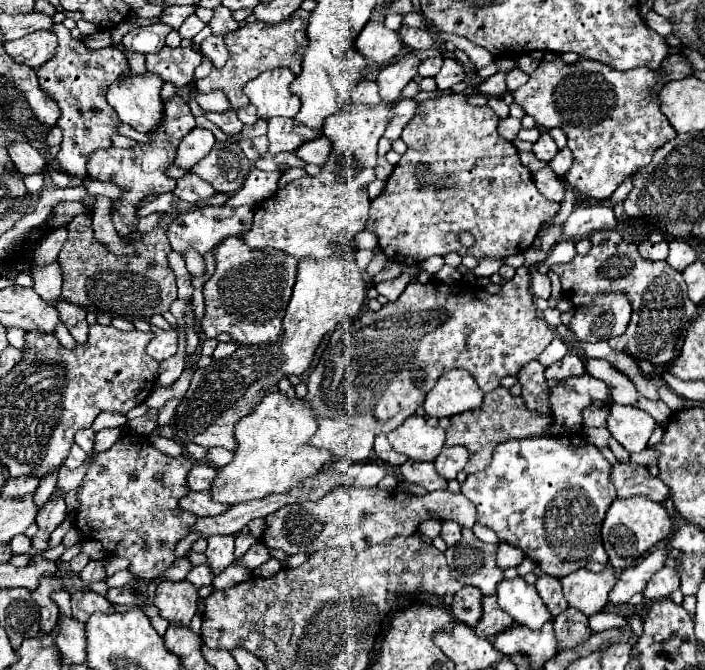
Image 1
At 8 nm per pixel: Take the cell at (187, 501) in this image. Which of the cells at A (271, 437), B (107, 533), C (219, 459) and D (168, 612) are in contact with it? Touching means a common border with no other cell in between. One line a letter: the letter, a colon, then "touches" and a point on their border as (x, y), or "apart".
A: touches (216, 501)
B: touches (182, 509)
C: apart
D: apart

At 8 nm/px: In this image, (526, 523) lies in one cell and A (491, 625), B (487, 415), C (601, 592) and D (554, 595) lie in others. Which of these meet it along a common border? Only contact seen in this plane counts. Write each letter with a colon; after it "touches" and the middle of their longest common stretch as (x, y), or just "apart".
A: apart
B: touches (502, 443)
C: touches (573, 571)
D: touches (552, 575)

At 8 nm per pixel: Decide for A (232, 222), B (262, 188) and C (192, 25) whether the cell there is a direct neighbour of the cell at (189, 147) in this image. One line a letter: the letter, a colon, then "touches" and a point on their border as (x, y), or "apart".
A: apart
B: apart
C: apart

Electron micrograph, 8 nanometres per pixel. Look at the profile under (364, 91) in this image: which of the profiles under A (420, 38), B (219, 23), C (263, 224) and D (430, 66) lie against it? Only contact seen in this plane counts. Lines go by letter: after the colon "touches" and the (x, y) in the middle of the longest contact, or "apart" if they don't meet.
A: apart
B: apart
C: touches (364, 104)
D: apart

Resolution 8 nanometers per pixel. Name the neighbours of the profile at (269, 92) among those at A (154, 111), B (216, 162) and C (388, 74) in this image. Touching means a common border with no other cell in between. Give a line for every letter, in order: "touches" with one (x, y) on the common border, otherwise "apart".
A: apart
B: apart
C: apart

